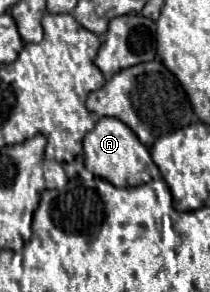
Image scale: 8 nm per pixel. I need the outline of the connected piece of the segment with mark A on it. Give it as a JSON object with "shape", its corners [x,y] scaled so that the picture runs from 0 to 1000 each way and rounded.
{"shape":[[[481,404],[452,438],[395,473],[405,575],[452,603],[529,623],[538,637],[671,637],[729,616],[729,596],[757,610],[757,582],[729,562],[700,500],[662,486],[614,432],[557,404]]]}

